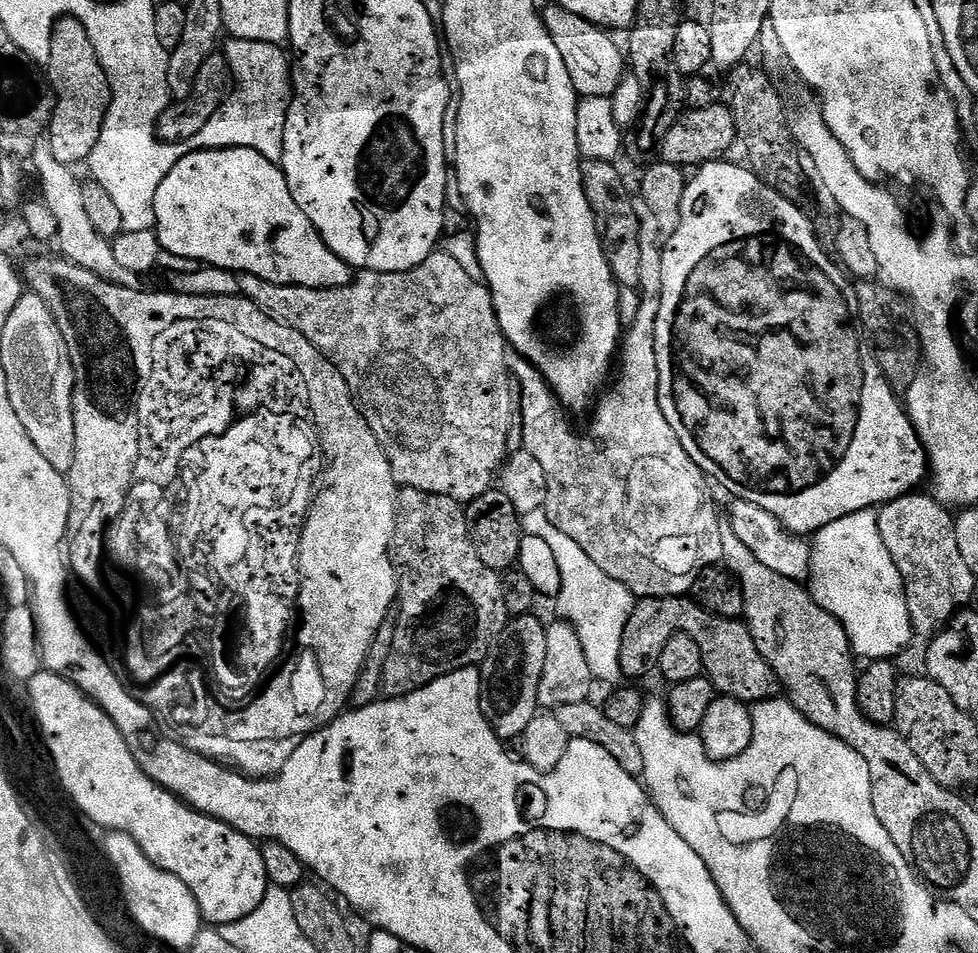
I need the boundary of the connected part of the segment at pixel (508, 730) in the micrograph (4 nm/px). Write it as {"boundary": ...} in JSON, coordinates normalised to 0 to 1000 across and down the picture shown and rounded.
{"boundary":[[[548,644],[525,646],[513,661],[507,676],[500,684],[491,702],[491,740],[497,758],[505,766],[505,770],[513,779],[527,778],[542,762],[542,758],[550,749],[550,720],[554,716],[554,703],[558,703],[558,665],[557,652],[552,652]]]}

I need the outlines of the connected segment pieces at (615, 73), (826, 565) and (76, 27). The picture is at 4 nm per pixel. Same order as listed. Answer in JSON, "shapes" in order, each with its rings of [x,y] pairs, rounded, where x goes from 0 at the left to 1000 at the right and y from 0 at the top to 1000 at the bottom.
{"shapes":[[[[565,6],[565,8],[556,8],[554,16],[556,18],[556,26],[562,36],[562,40],[566,40],[566,48],[571,48],[571,57],[575,57],[575,65],[579,65],[579,73],[583,73],[583,86],[587,90],[587,94],[594,102],[599,101],[620,101],[625,102],[626,97],[634,89],[634,85],[640,79],[640,59],[634,50],[625,42],[623,35],[617,29],[612,29],[610,25],[604,25],[599,19],[591,19],[591,15],[583,15],[578,8]]],[[[874,537],[865,544],[857,544],[857,548],[832,559],[832,566],[828,571],[830,626],[840,640],[857,648],[857,653],[865,661],[872,685],[880,694],[883,692],[883,695],[912,693],[931,672],[935,672],[922,602],[918,602],[918,594],[914,594],[914,586],[910,586],[897,551],[888,550],[888,544],[890,544],[888,537]]],[[[74,17],[57,22],[51,40],[47,83],[57,102],[57,114],[53,116],[53,127],[47,140],[47,154],[59,170],[71,174],[85,173],[96,153],[100,153],[100,141],[104,141],[105,128],[113,111],[115,94],[96,44],[88,36],[88,29]]]]}

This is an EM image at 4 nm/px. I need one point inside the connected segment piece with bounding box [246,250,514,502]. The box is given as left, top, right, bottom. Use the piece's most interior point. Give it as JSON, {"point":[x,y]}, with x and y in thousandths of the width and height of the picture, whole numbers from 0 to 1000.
{"point":[431,369]}

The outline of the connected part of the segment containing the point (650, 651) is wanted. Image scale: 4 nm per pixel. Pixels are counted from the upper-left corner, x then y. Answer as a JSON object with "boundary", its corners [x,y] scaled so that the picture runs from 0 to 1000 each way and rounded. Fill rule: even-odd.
{"boundary":[[[660,625],[646,635],[644,648],[638,653],[634,707],[650,716],[653,709],[670,702],[675,696],[677,678],[689,669],[691,663],[700,663],[714,674],[718,695],[725,714],[734,716],[736,730],[745,730],[766,741],[799,729],[798,714],[779,690],[764,654],[760,650],[747,651],[726,644],[717,634],[703,625]]]}

